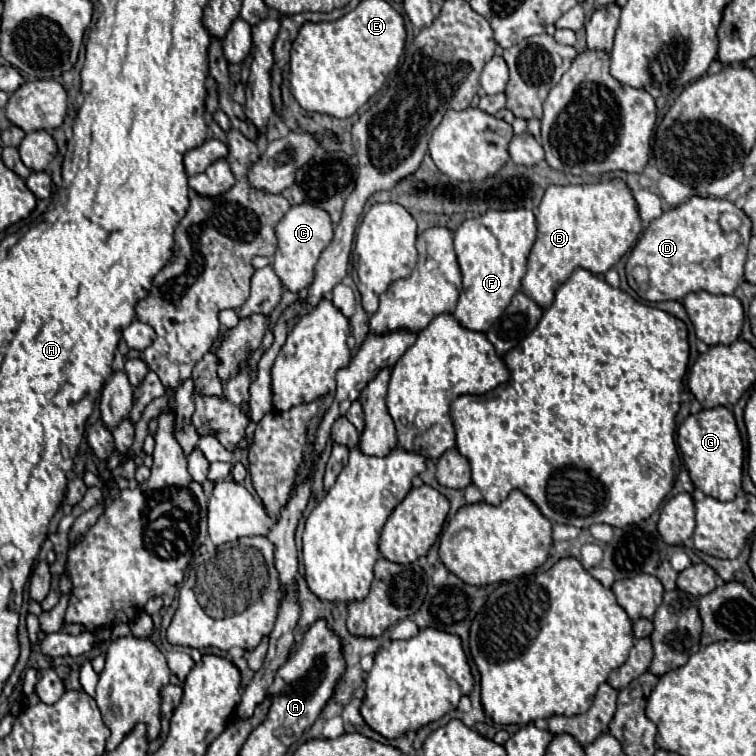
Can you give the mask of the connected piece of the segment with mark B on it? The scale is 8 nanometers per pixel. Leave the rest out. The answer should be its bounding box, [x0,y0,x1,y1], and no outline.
[522,179,642,309]

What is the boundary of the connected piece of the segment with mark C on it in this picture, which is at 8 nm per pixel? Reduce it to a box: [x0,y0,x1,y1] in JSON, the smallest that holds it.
[274,203,332,293]

